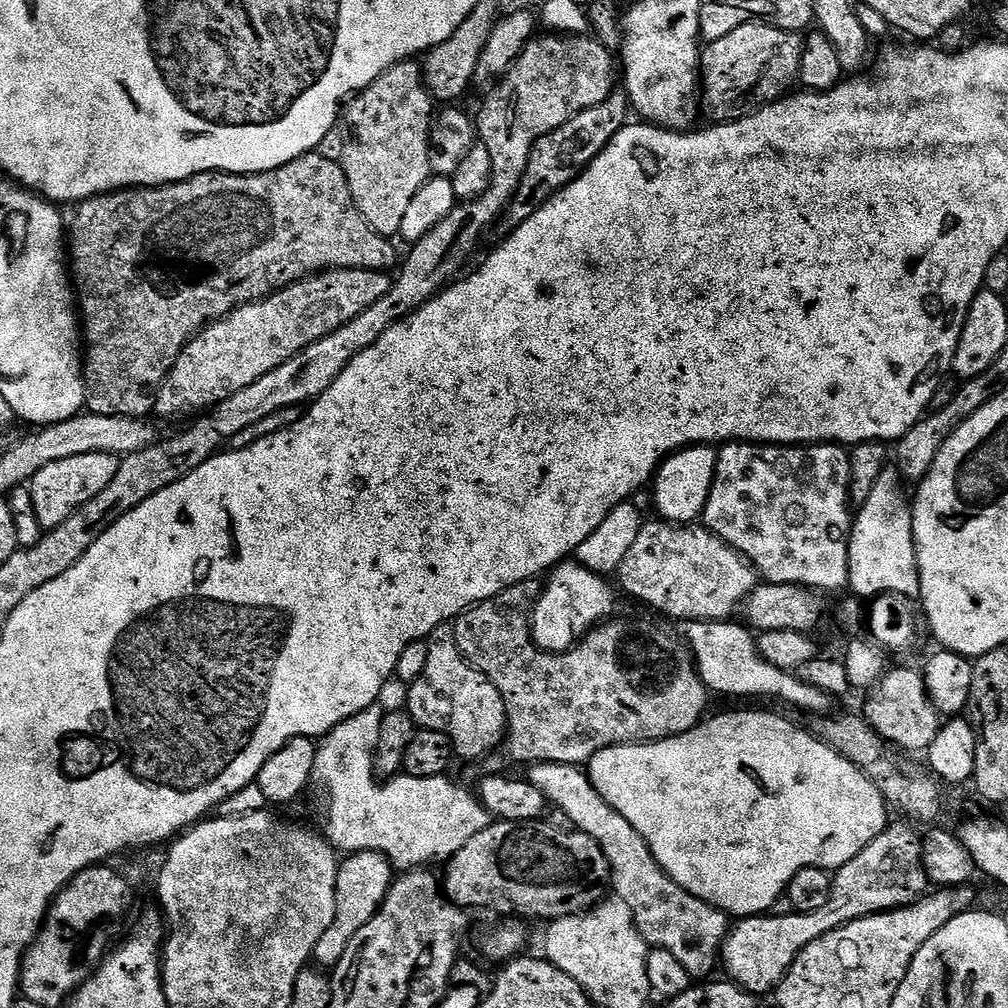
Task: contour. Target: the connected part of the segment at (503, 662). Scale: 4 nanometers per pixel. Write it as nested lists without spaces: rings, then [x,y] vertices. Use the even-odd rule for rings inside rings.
[[[539,579],[515,584],[513,588],[508,588],[504,592],[498,593],[494,598],[484,600],[476,607],[463,612],[454,621],[454,637],[457,650],[472,667],[487,676],[489,682],[496,687],[498,694],[502,698],[504,713],[508,715],[506,745],[508,744],[509,754],[518,763],[524,764],[523,766],[531,766],[533,764],[574,764],[584,766],[587,765],[594,754],[598,754],[607,748],[613,748],[619,744],[643,744],[653,740],[665,740],[671,736],[681,736],[683,732],[689,732],[691,728],[696,727],[701,720],[705,719],[706,713],[709,711],[707,708],[710,693],[700,680],[700,675],[696,673],[689,649],[679,639],[676,641],[674,637],[667,636],[662,629],[655,628],[654,625],[647,624],[644,620],[616,620],[617,618],[612,618],[593,628],[591,632],[587,632],[583,640],[579,641],[575,648],[568,649],[567,652],[559,654],[541,652],[533,644],[530,631],[532,609],[536,601],[539,600],[541,591],[542,584]]]

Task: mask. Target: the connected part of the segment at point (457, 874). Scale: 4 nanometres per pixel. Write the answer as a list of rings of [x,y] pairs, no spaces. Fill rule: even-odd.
[[[508,820],[494,822],[486,830],[482,830],[482,834],[474,834],[474,838],[470,838],[470,842],[466,842],[466,846],[462,846],[462,850],[458,850],[458,854],[454,854],[451,860],[447,861],[448,868],[442,872],[442,891],[453,904],[457,904],[459,908],[465,910],[472,908],[489,908],[492,912],[505,912],[508,916],[537,916],[544,922],[556,921],[564,916],[574,916],[595,909],[597,905],[604,899],[604,888],[606,892],[606,884],[600,881],[600,872],[596,869],[596,864],[592,860],[587,860],[584,856],[579,856],[576,852],[567,852],[564,848],[559,848],[556,844],[551,844],[548,840],[543,840],[540,836],[535,836],[531,832],[528,824],[512,824]]]

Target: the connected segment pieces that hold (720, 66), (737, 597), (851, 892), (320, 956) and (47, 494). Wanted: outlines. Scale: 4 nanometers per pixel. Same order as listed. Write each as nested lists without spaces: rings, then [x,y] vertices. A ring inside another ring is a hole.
[[[749,22],[738,26],[738,30],[730,30],[722,38],[711,41],[703,49],[698,61],[698,104],[712,122],[741,120],[756,109],[781,99],[789,91],[793,83],[797,83],[800,74],[800,54],[802,40],[795,31],[787,28],[775,28],[767,22]]]
[[[667,522],[645,523],[622,559],[620,584],[636,600],[649,604],[677,622],[724,622],[758,583],[758,573],[739,552],[703,526],[677,526]]]
[[[902,824],[887,825],[885,830],[874,838],[866,846],[862,853],[852,858],[846,866],[836,870],[833,875],[831,890],[828,901],[821,909],[805,913],[792,913],[789,916],[773,916],[761,914],[741,919],[740,924],[731,929],[724,937],[723,945],[718,953],[722,961],[722,968],[728,971],[727,979],[737,987],[743,988],[746,992],[761,994],[760,992],[771,993],[776,985],[783,980],[789,965],[796,959],[802,949],[810,942],[817,941],[830,930],[837,929],[840,925],[849,924],[850,921],[860,917],[871,916],[874,913],[888,912],[890,909],[903,908],[908,904],[915,903],[926,891],[928,879],[923,867],[923,843],[917,838],[914,831]]]
[[[354,852],[347,857],[348,860],[339,865],[336,870],[336,913],[334,922],[318,938],[314,953],[315,963],[329,964],[335,966],[339,964],[350,938],[374,918],[374,914],[382,906],[382,902],[394,879],[394,869],[392,861],[387,860],[380,852]]]
[[[91,452],[78,454],[78,458],[62,458],[62,462],[50,462],[50,466],[42,466],[38,474],[31,477],[30,489],[33,500],[33,510],[41,529],[56,528],[66,518],[70,518],[76,510],[82,507],[90,498],[98,498],[114,474],[118,474],[121,457],[111,452]]]

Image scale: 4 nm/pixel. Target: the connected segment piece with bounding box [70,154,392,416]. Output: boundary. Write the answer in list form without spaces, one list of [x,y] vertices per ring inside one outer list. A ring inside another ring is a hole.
[[[309,154],[306,156],[299,156],[294,162],[290,162],[281,168],[275,168],[269,172],[254,172],[251,176],[234,176],[231,174],[217,174],[214,172],[203,172],[200,176],[192,176],[188,180],[183,180],[177,184],[165,184],[162,188],[149,188],[147,190],[121,190],[111,193],[106,196],[99,197],[95,200],[83,201],[75,209],[76,217],[70,220],[70,280],[74,285],[74,296],[78,301],[78,312],[82,317],[82,340],[88,343],[87,350],[83,353],[83,380],[84,380],[84,403],[87,411],[93,416],[130,416],[137,410],[136,407],[140,404],[140,396],[151,397],[154,390],[159,389],[163,384],[164,379],[168,376],[168,371],[174,366],[174,362],[180,356],[180,351],[192,341],[192,337],[200,335],[205,328],[214,320],[219,320],[221,316],[227,316],[228,313],[233,312],[234,309],[240,308],[244,304],[251,304],[253,300],[263,300],[265,296],[271,296],[273,292],[278,292],[285,288],[287,284],[295,284],[297,280],[303,280],[304,277],[313,275],[325,270],[334,268],[370,268],[373,270],[384,270],[389,266],[388,255],[391,254],[392,248],[385,237],[380,236],[369,224],[361,218],[359,212],[356,211],[352,203],[352,195],[348,189],[346,182],[346,174],[343,167],[339,163],[336,164],[332,160],[327,160],[321,154]]]

